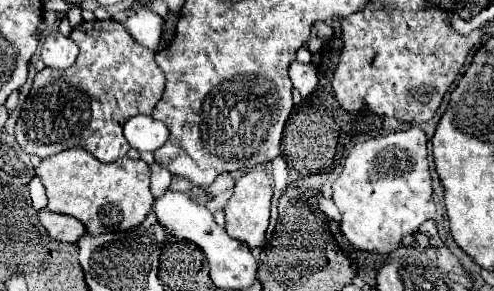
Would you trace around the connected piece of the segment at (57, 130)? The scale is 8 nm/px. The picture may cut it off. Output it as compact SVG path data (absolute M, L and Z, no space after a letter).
M94 20L82 22L70 34L70 38L78 44L80 54L74 66L62 72L38 72L34 76L30 94L22 106L20 118L16 122L16 142L28 154L36 154L40 158L54 156L56 152L80 146L94 154L100 162L114 162L124 158L130 150L122 126L130 116L150 114L164 92L164 74L154 62L154 52L138 46L126 28L114 20Z

